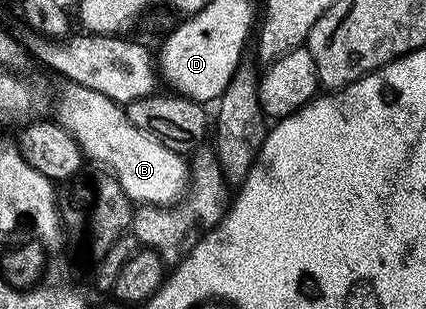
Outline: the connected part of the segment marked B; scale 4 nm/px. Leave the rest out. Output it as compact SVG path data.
M70 83L62 86L59 98L55 101L54 120L62 125L69 135L83 151L84 158L96 161L96 166L102 167L106 172L113 173L115 178L121 183L125 195L131 198L132 202L142 203L147 207L170 207L182 196L189 183L189 165L180 154L173 152L165 143L153 139L141 127L133 127L127 118L127 110L122 104L105 95L101 91L89 91L89 87L72 85Z

